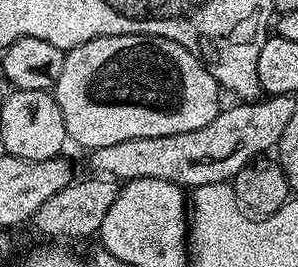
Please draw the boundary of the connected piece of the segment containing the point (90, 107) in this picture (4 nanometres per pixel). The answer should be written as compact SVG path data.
M106 35L66 52L53 94L65 117L68 140L86 149L118 145L120 141L133 141L137 137L193 133L193 129L209 125L221 110L221 88L206 65L189 53L189 49L168 39L156 39L154 35Z

